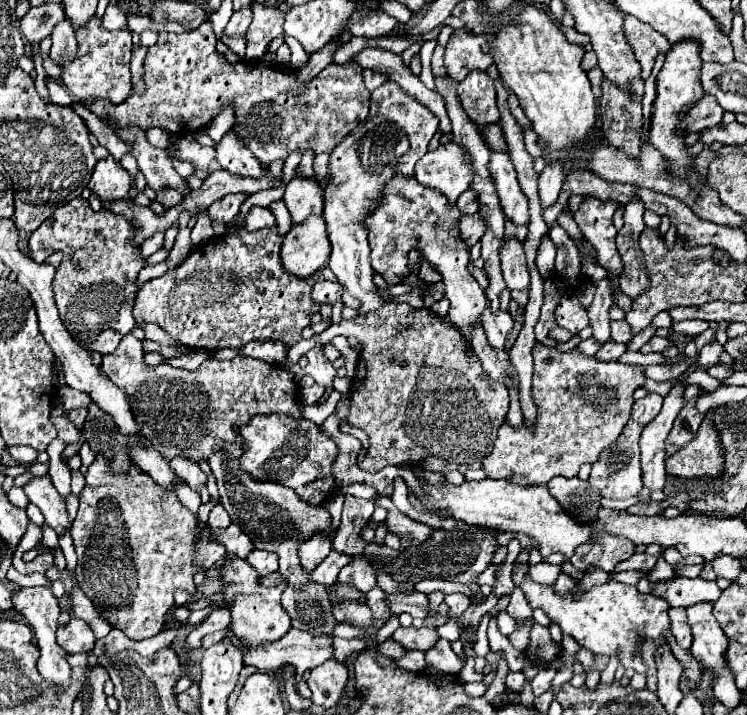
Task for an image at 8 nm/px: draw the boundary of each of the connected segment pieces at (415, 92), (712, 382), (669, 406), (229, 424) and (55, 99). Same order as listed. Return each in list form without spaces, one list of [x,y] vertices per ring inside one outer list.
[[[366,47],[362,49],[354,61],[360,67],[368,67],[372,71],[380,71],[384,73],[390,81],[394,81],[404,93],[408,93],[410,97],[414,97],[416,101],[420,101],[424,107],[428,107],[438,119],[440,119],[440,131],[444,135],[452,133],[452,123],[448,119],[448,111],[444,105],[444,99],[438,91],[428,89],[418,75],[414,75],[410,71],[410,67],[402,61],[402,55],[386,51],[386,49],[378,49],[378,47]]]
[[[696,370],[684,379],[684,387],[691,384],[697,384],[709,393],[715,391],[721,385],[717,379],[711,377],[705,370]]]
[[[678,383],[666,397],[662,411],[644,427],[642,439],[640,439],[640,449],[642,449],[642,481],[650,491],[664,489],[666,485],[666,467],[664,467],[664,441],[672,429],[672,423],[680,409],[684,407],[682,399],[684,387]]]
[[[128,333],[114,353],[102,355],[102,369],[126,393],[140,433],[168,461],[174,457],[208,461],[214,451],[234,445],[236,427],[250,423],[254,415],[280,413],[302,419],[300,385],[282,365],[236,355],[228,361],[206,359],[196,371],[188,371],[170,363],[148,367],[142,357],[140,341]]]
[[[48,81],[46,87],[50,91],[50,101],[52,103],[56,103],[56,105],[70,105],[72,103],[72,97],[70,97],[70,93],[66,91],[66,87],[62,83]]]

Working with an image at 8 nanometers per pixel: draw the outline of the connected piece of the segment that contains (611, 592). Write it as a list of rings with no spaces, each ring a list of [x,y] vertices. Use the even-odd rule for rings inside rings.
[[[528,565],[514,569],[514,583],[524,591],[530,607],[540,607],[552,621],[560,625],[562,633],[572,635],[580,647],[586,647],[594,655],[618,657],[624,669],[634,669],[636,673],[646,675],[648,667],[642,661],[642,643],[654,641],[656,649],[670,647],[668,639],[664,637],[664,633],[670,631],[668,603],[664,599],[640,593],[634,585],[624,585],[616,581],[592,587],[580,599],[572,599],[572,593],[566,597],[558,597],[552,587],[528,581],[524,577],[526,569]],[[640,637],[644,637],[644,641],[640,641]]]

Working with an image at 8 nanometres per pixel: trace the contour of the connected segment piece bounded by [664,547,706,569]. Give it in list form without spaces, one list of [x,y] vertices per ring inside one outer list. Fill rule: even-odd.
[[[673,547],[666,548],[664,559],[672,566],[673,569],[682,565],[694,565],[694,563],[700,563],[700,565],[704,565],[704,563],[706,563],[706,561],[704,561],[700,555],[682,557]]]

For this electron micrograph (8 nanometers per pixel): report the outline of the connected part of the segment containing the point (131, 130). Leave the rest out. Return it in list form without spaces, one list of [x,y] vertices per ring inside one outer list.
[[[128,127],[128,129],[116,129],[124,139],[130,139],[130,143],[134,143],[134,157],[138,161],[140,171],[144,173],[148,187],[152,187],[154,191],[162,191],[162,189],[176,189],[182,195],[188,195],[190,185],[186,179],[182,179],[176,169],[172,167],[172,159],[166,155],[164,149],[156,149],[150,147],[150,143],[146,143],[146,137],[142,131],[138,131],[136,127]]]

